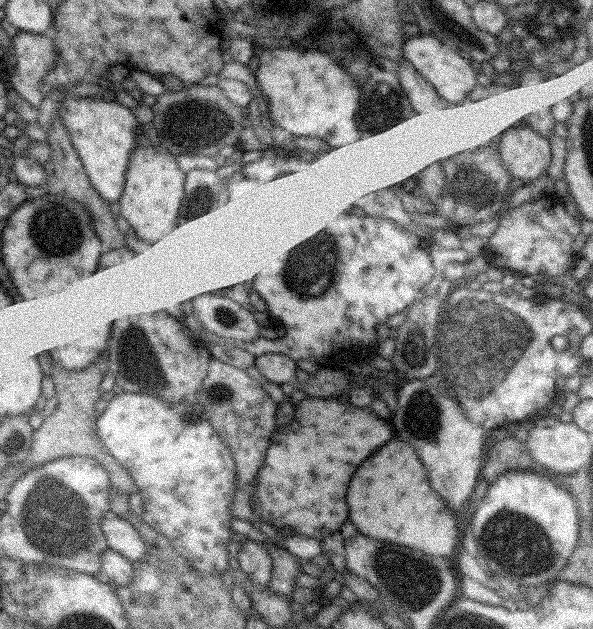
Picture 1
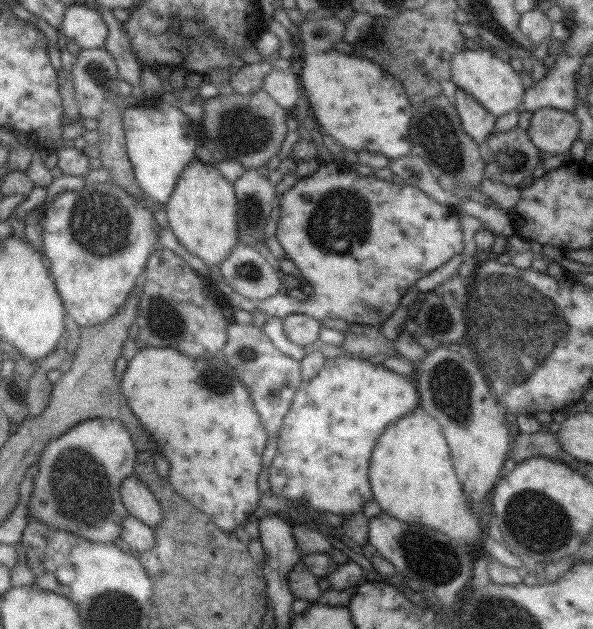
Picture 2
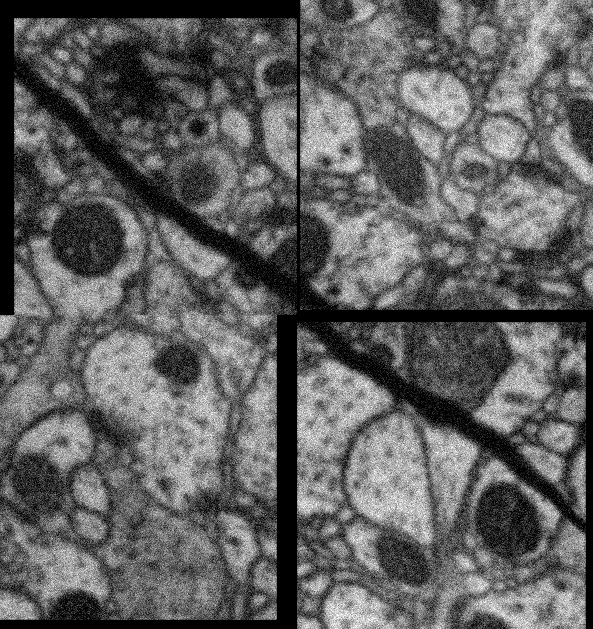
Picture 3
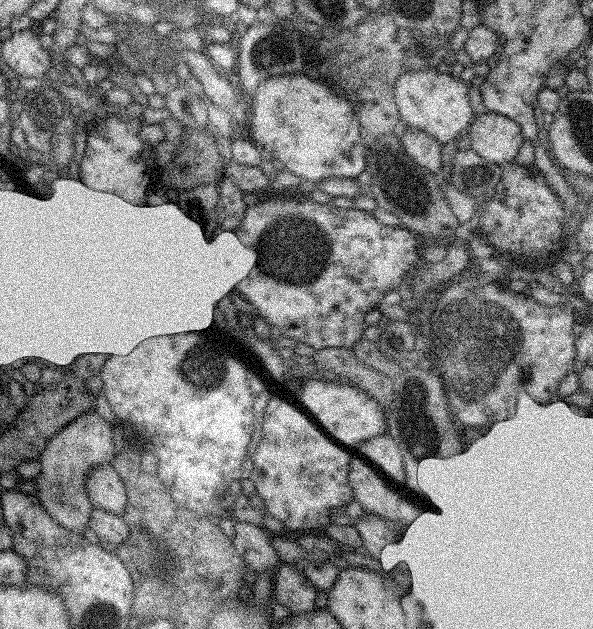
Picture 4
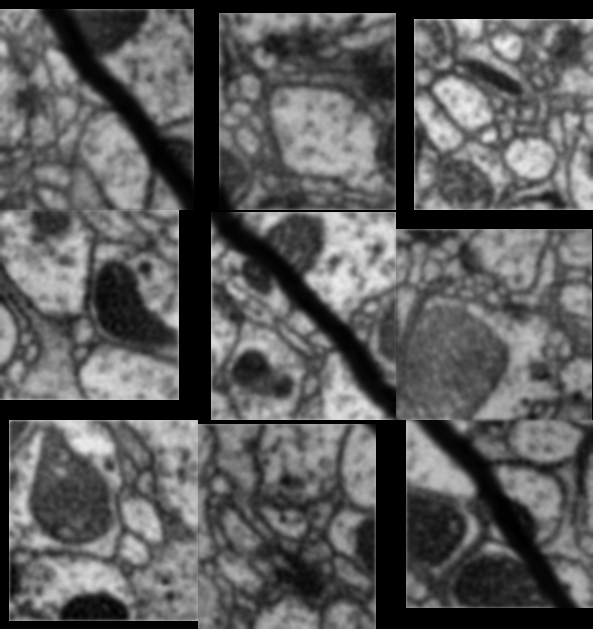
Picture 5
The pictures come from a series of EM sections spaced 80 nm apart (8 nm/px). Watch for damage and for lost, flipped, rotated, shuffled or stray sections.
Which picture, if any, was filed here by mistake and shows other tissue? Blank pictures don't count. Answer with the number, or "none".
none

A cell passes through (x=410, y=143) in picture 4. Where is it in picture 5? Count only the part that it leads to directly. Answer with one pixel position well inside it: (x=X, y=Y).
(x=445, y=137)

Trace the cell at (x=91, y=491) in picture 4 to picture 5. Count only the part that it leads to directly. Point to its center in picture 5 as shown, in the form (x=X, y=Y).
(x=139, y=515)

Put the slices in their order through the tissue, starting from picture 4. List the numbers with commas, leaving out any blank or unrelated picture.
4, 3, 2, 1, 5

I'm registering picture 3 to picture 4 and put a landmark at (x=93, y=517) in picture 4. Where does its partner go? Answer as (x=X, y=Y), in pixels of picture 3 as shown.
(x=70, y=509)

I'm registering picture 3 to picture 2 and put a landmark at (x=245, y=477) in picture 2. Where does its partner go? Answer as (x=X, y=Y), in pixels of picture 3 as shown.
(x=206, y=466)

